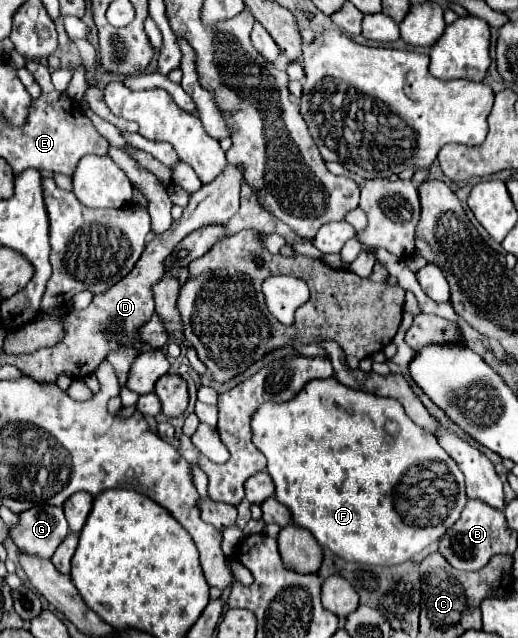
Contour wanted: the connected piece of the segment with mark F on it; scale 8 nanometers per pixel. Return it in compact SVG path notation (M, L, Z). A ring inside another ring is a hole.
M328 377L310 381L290 401L264 403L252 415L252 443L268 459L266 471L276 485L276 499L290 509L292 521L308 529L320 547L330 549L344 561L362 565L400 565L412 559L458 521L468 501L464 475L456 461L438 445L430 431L424 431L408 419L398 401L394 401L396 411L388 407L388 403L392 401L350 389L338 379ZM330 393L338 393L338 399L332 399ZM388 419L398 425L398 443L394 443L394 437L390 437L390 443L384 439L388 437ZM428 461L444 461L454 477L444 479L442 485L420 485L414 479L402 483L402 477L410 467Z

